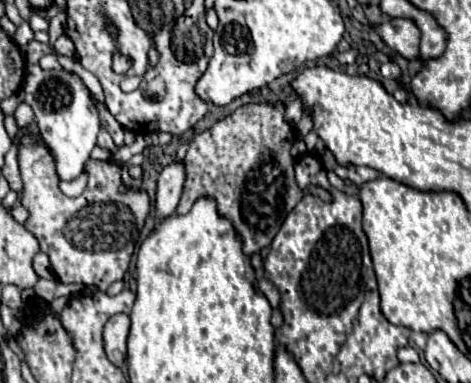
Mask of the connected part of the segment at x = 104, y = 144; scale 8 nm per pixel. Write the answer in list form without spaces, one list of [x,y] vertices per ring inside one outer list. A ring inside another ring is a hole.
[[[102,127],[100,133],[98,133],[98,145],[100,145],[102,149],[108,149],[110,153],[116,153],[116,151],[118,151],[118,145],[112,141],[110,133],[108,133],[104,127]]]

